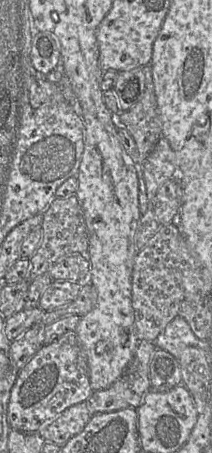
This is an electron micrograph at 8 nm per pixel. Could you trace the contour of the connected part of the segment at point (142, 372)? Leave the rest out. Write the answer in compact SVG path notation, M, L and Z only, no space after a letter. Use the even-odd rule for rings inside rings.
M140 340L133 357L121 377L111 386L93 391L86 403L91 415L137 408L147 392L151 390L149 363L157 347Z

